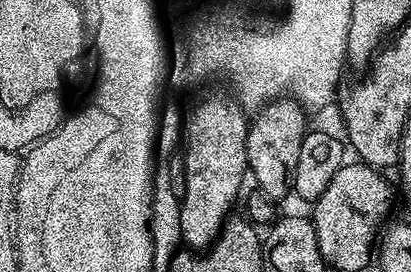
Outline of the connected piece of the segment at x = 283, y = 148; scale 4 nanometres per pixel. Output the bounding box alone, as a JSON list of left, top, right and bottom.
[246,96,306,200]

